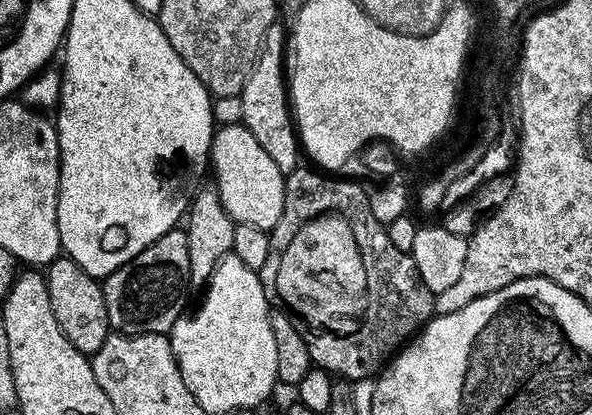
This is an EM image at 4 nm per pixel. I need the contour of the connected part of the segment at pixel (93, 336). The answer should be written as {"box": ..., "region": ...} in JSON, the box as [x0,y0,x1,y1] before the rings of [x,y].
{"box":[44,256,112,356],"region":[[[65,256],[45,267],[44,277],[48,288],[48,300],[52,300],[52,316],[56,316],[56,324],[72,340],[79,352],[93,356],[102,347],[104,340],[112,331],[108,320],[108,308],[104,308],[104,292],[102,282],[92,277],[76,260]]]}

